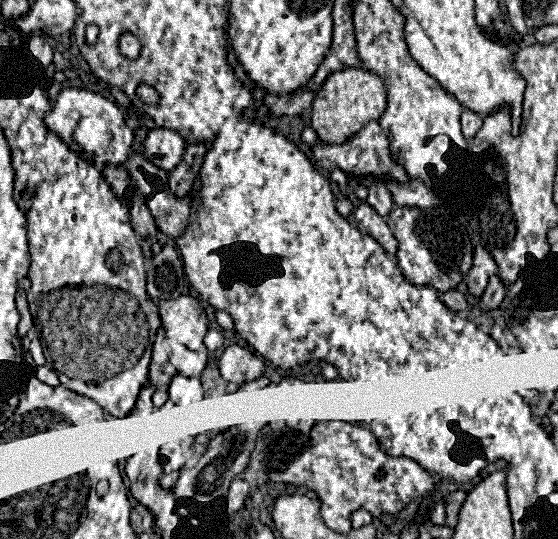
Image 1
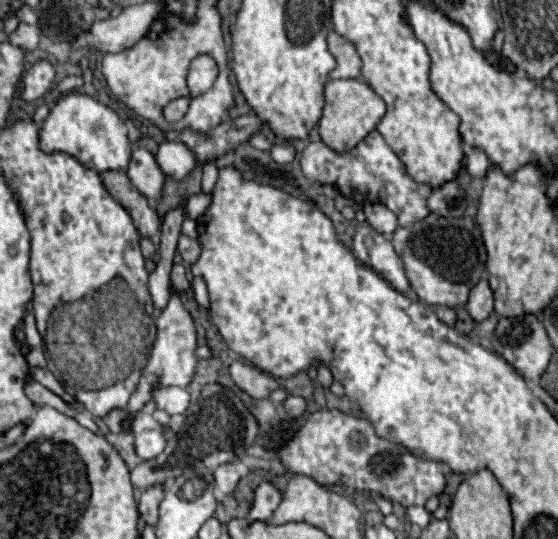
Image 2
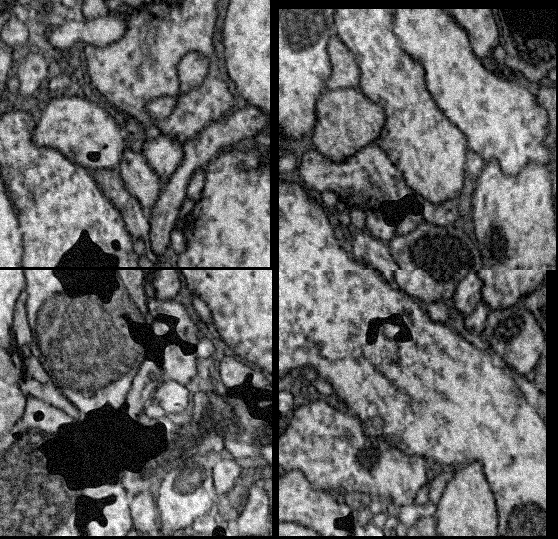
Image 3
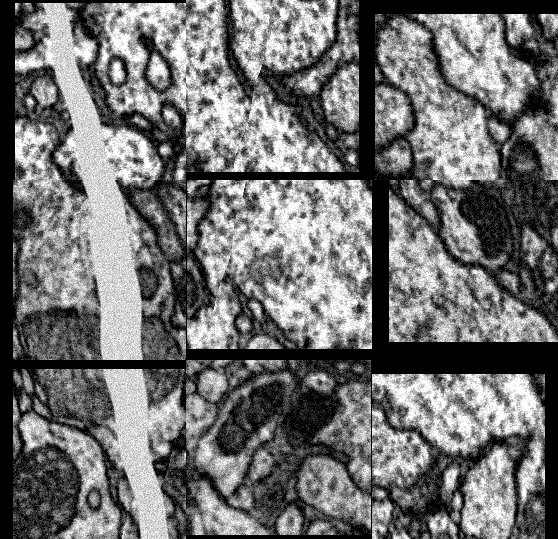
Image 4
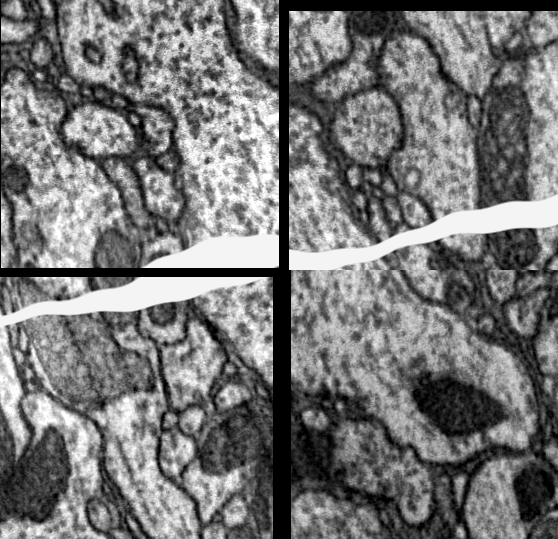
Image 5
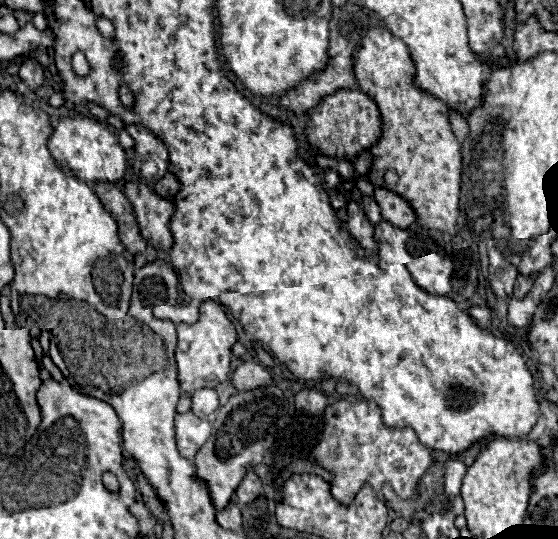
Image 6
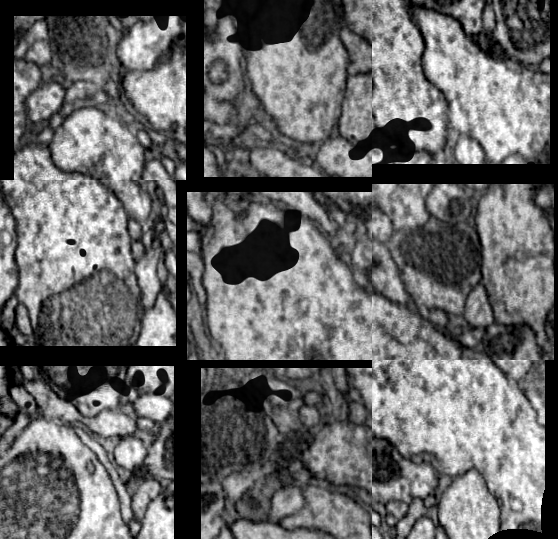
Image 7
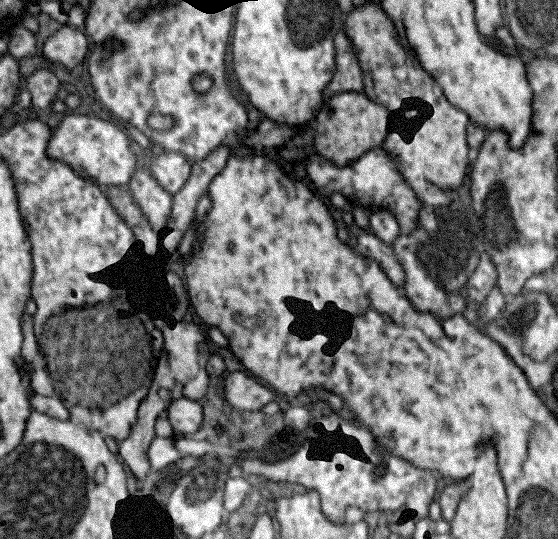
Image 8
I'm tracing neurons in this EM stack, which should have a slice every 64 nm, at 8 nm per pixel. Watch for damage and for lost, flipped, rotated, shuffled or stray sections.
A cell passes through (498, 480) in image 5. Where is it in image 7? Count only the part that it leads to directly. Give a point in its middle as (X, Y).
(468, 513)

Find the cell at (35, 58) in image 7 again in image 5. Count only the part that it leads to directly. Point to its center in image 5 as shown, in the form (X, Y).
(13, 7)

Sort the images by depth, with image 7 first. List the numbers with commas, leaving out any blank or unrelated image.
7, 2, 3, 8, 1, 4, 6, 5

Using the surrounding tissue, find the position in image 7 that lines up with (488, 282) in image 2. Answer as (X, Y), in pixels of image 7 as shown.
(484, 286)

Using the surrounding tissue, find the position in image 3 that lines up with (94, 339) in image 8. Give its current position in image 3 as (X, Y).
(86, 323)

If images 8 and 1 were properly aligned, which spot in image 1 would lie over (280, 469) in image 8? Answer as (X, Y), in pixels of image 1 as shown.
(282, 470)

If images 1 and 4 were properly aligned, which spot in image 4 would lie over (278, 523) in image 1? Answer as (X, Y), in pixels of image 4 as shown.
(306, 487)

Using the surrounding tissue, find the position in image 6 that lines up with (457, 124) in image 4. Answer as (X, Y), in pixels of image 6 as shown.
(421, 129)

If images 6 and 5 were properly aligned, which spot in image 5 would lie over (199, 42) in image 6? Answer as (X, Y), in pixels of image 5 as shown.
(209, 24)

